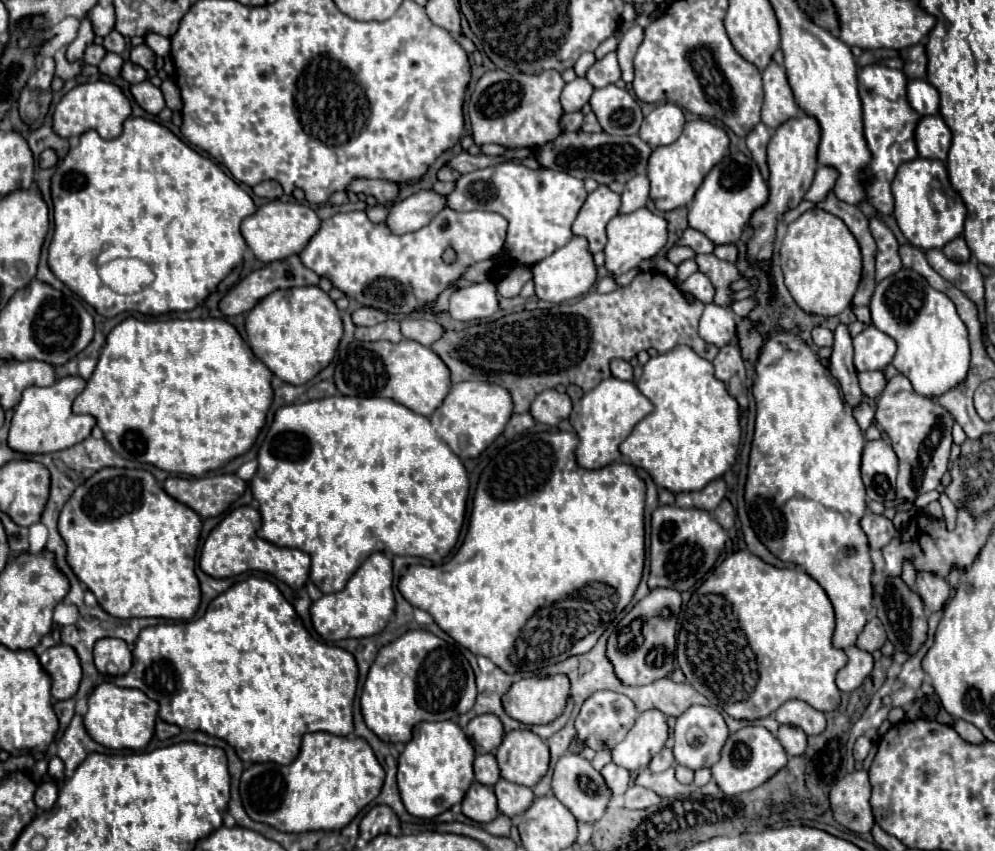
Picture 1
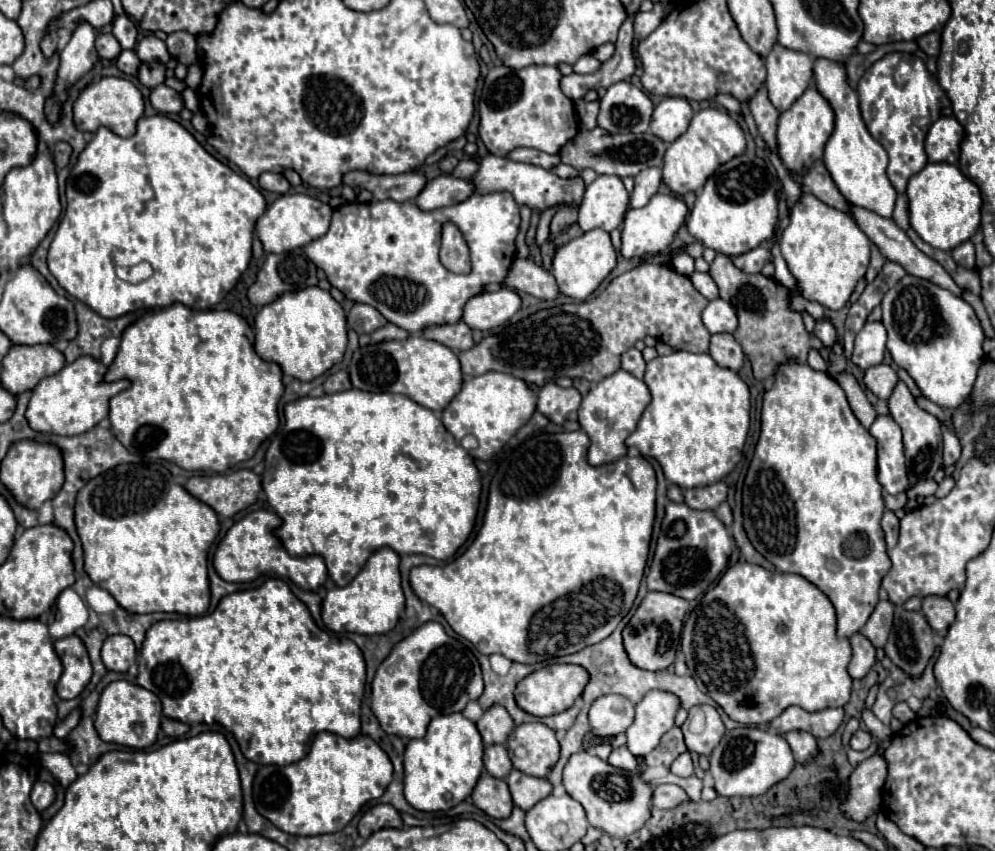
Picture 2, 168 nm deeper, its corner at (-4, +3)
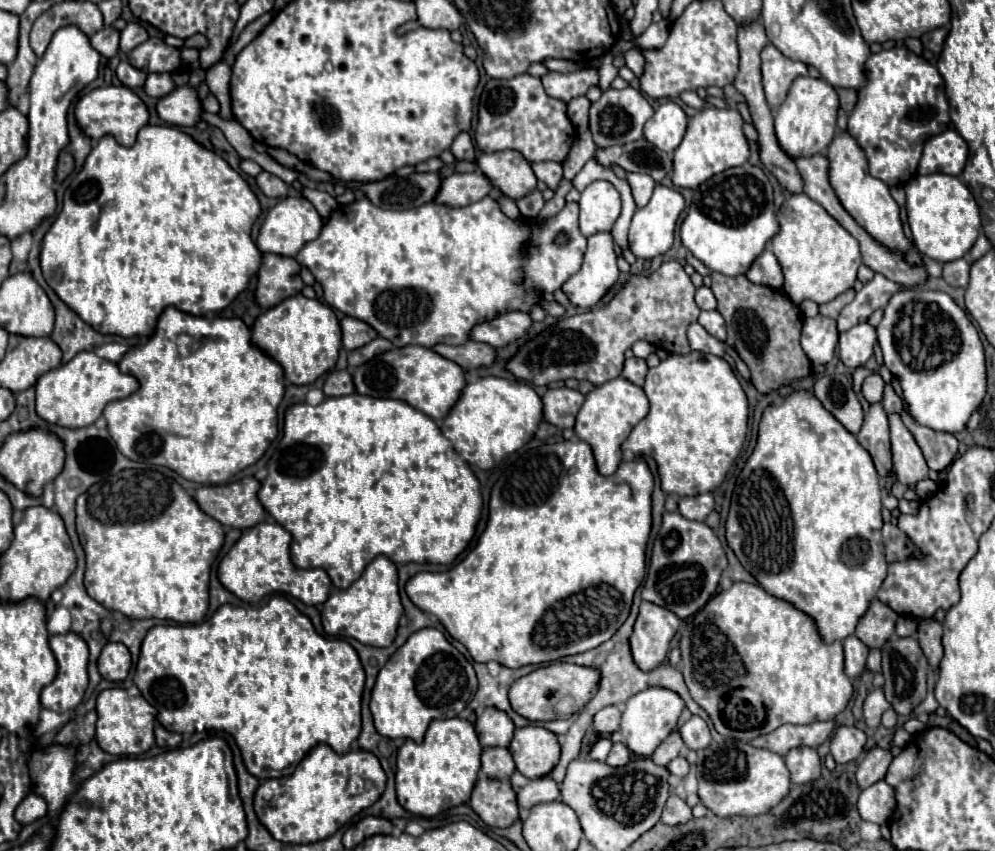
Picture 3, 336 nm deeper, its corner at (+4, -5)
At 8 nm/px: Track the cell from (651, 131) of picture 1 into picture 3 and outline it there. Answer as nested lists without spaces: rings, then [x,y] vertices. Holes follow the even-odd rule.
[[[665,101],[655,109],[655,115],[645,123],[645,139],[655,147],[673,153],[687,129],[687,115],[675,101]]]

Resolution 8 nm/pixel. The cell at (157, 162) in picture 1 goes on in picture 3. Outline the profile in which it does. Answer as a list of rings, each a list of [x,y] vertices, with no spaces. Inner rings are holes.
[[[145,125],[139,131],[133,147],[123,147],[111,135],[105,135],[97,141],[97,145],[87,155],[83,169],[73,177],[73,181],[65,193],[65,199],[63,199],[63,209],[57,215],[51,229],[47,231],[47,235],[43,237],[43,243],[41,243],[43,277],[49,283],[49,287],[57,293],[57,297],[63,303],[67,303],[95,331],[109,333],[109,335],[121,335],[121,337],[151,335],[155,331],[157,319],[165,307],[173,305],[183,313],[203,315],[203,313],[219,311],[219,309],[227,307],[247,287],[249,277],[253,273],[257,273],[259,263],[261,263],[261,253],[251,239],[251,229],[253,229],[253,223],[257,221],[259,213],[261,213],[259,201],[257,201],[255,193],[249,189],[249,185],[245,183],[245,179],[237,171],[233,171],[221,157],[207,151],[205,147],[201,147],[189,135],[177,131],[175,127]]]

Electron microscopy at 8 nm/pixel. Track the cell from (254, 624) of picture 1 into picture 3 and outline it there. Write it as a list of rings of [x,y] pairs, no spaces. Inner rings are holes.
[[[275,595],[271,597],[263,607],[257,607],[255,611],[235,605],[221,605],[211,621],[205,621],[201,625],[157,625],[149,629],[149,633],[143,639],[139,661],[135,667],[135,685],[139,687],[141,695],[157,707],[157,721],[167,729],[175,733],[203,732],[207,729],[229,733],[243,757],[243,763],[251,775],[257,779],[273,779],[273,777],[285,777],[295,771],[295,767],[301,763],[301,759],[319,743],[331,745],[337,753],[347,753],[351,743],[359,737],[361,731],[361,693],[365,687],[365,673],[361,667],[361,661],[355,653],[355,649],[347,641],[339,639],[325,639],[315,633],[311,621],[301,615],[293,603],[287,599]]]

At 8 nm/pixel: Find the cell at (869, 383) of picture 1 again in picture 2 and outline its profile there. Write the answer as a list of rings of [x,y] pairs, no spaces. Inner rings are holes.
[[[875,365],[867,369],[865,373],[865,385],[879,397],[879,399],[889,399],[895,385],[897,385],[897,375],[889,365]]]

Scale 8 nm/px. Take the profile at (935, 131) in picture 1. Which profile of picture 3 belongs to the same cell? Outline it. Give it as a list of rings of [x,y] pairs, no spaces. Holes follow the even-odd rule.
[[[947,129],[931,139],[927,139],[923,147],[923,157],[919,163],[919,173],[935,173],[943,171],[947,175],[959,175],[967,161],[967,143],[965,139],[953,131]]]

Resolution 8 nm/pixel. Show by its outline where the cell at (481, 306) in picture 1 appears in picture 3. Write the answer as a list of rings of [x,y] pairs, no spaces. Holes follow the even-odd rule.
[[[505,311],[505,313],[495,315],[495,319],[487,319],[483,323],[477,323],[471,329],[469,339],[487,343],[491,347],[503,347],[509,341],[521,337],[529,325],[531,325],[531,317],[527,313]]]

